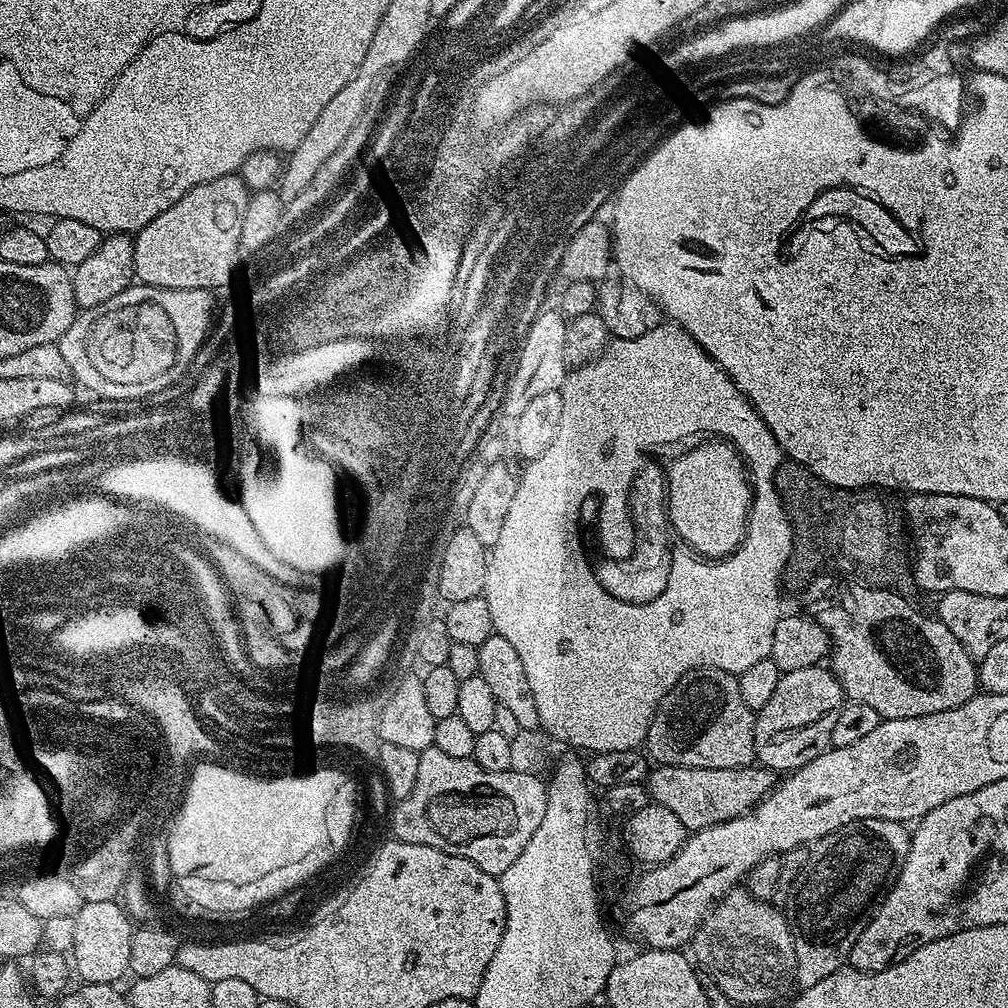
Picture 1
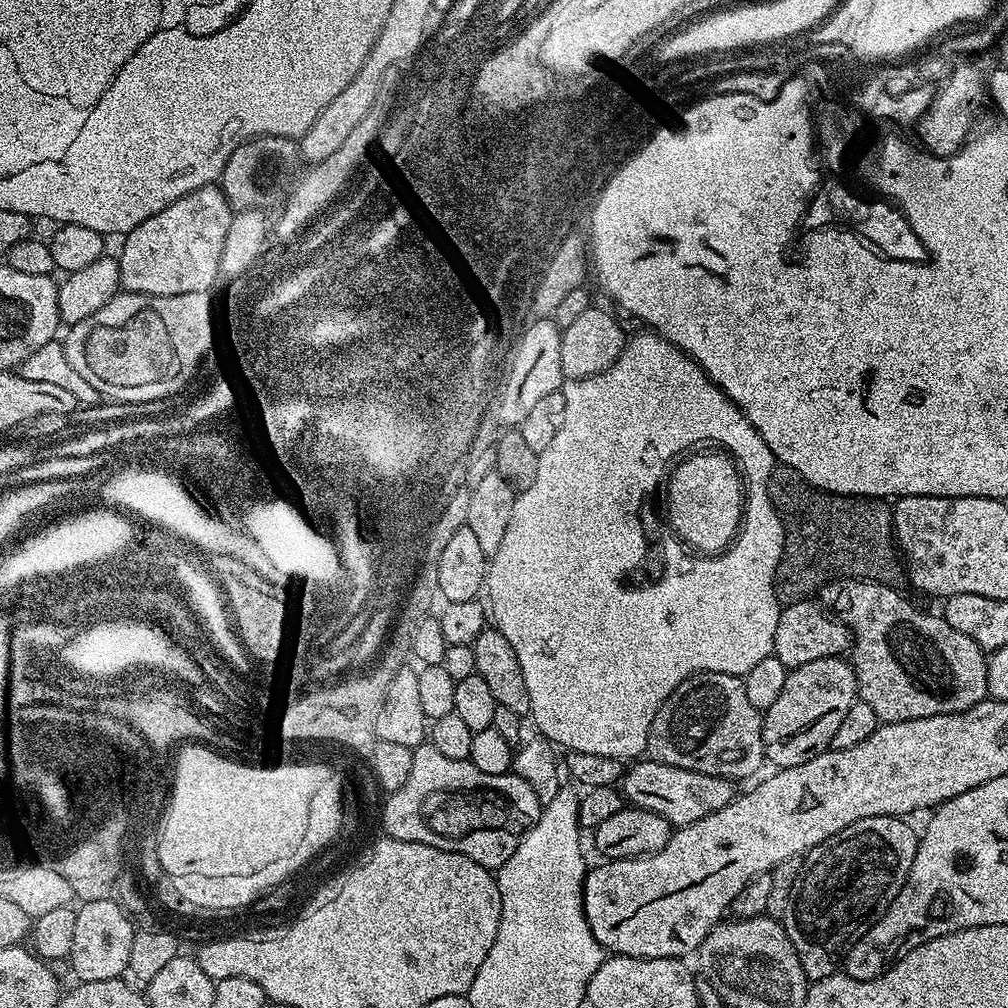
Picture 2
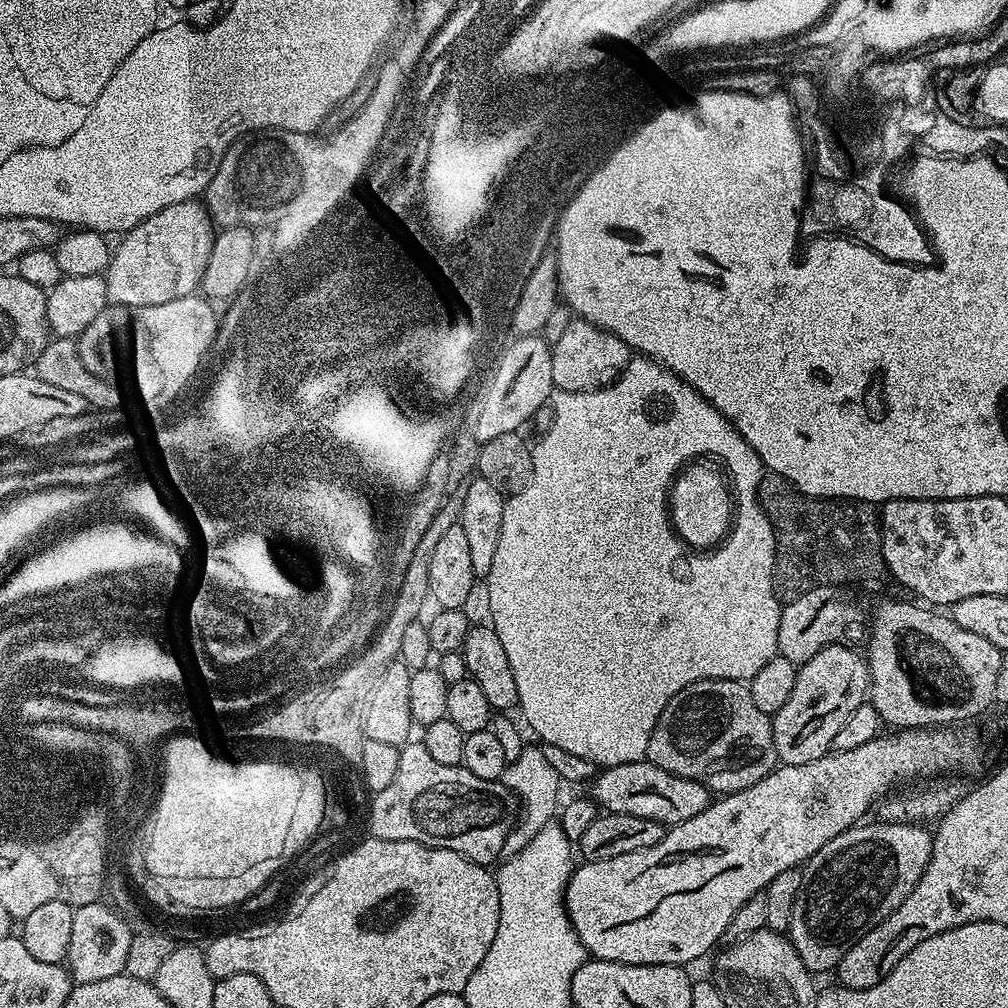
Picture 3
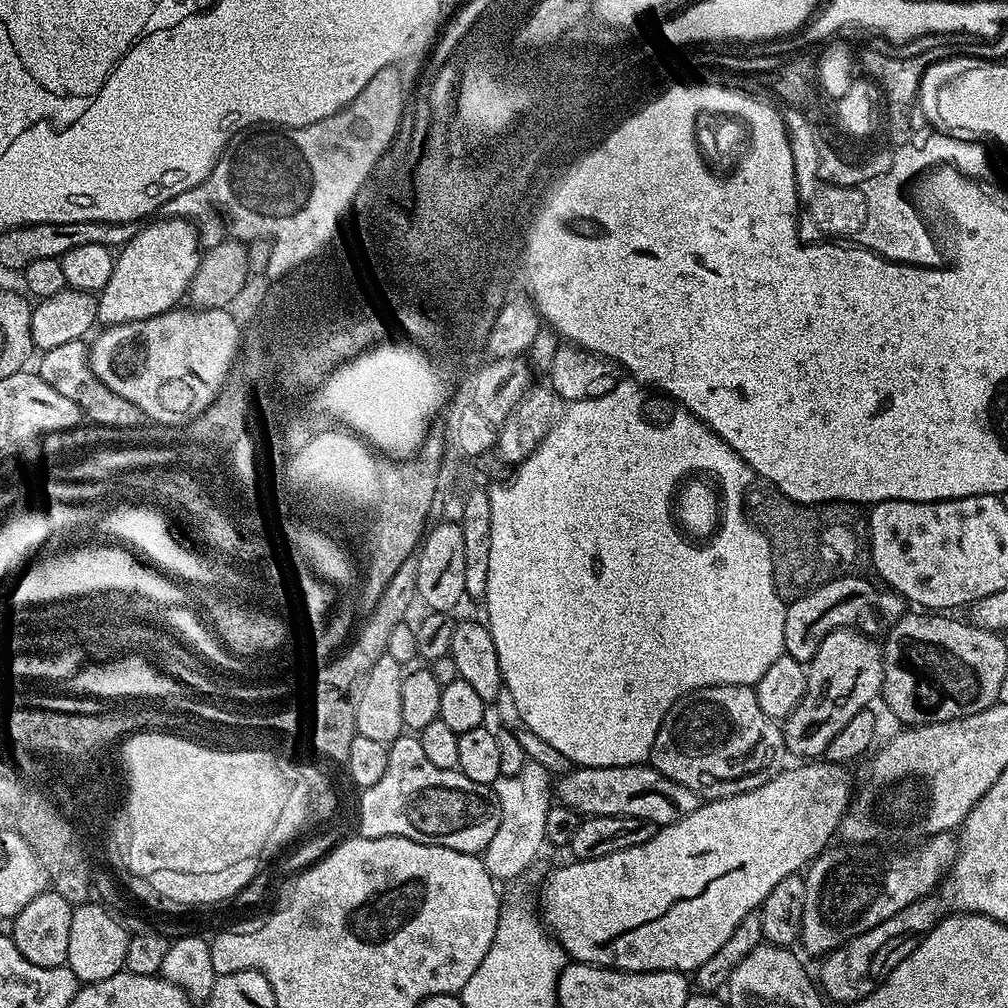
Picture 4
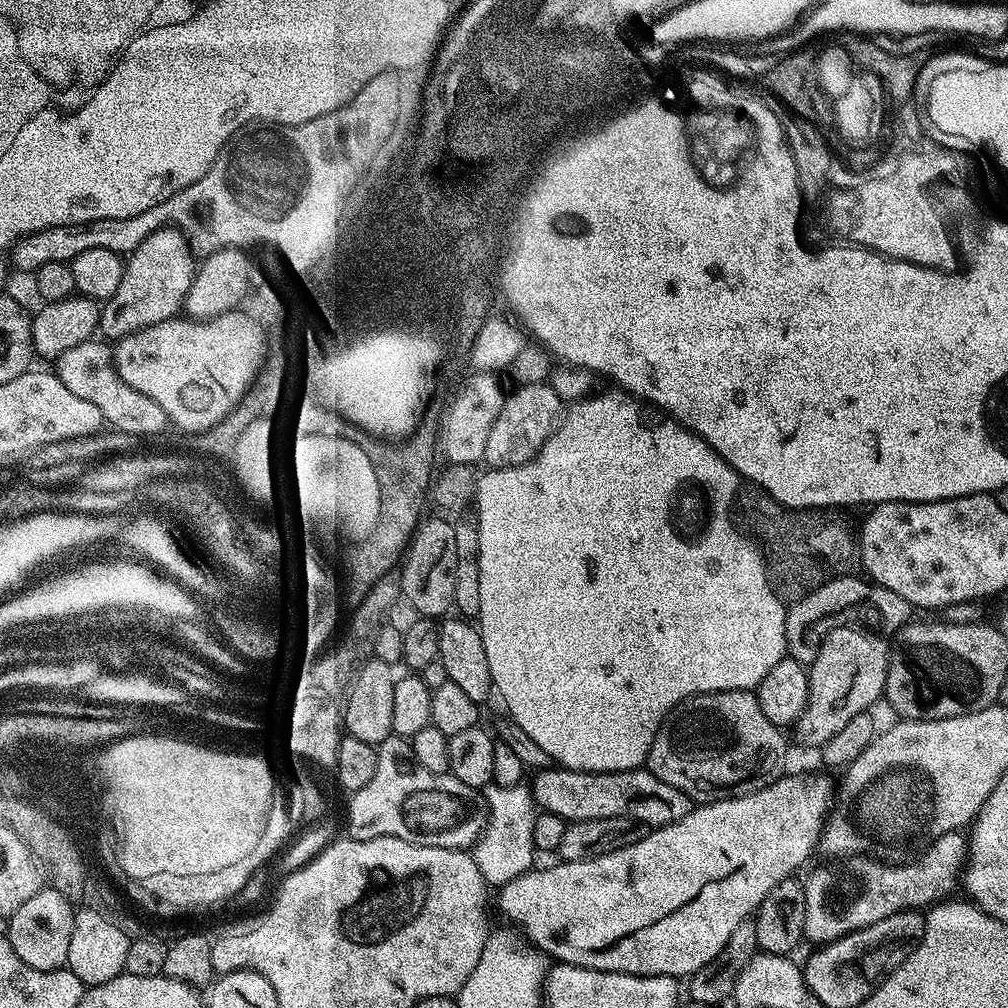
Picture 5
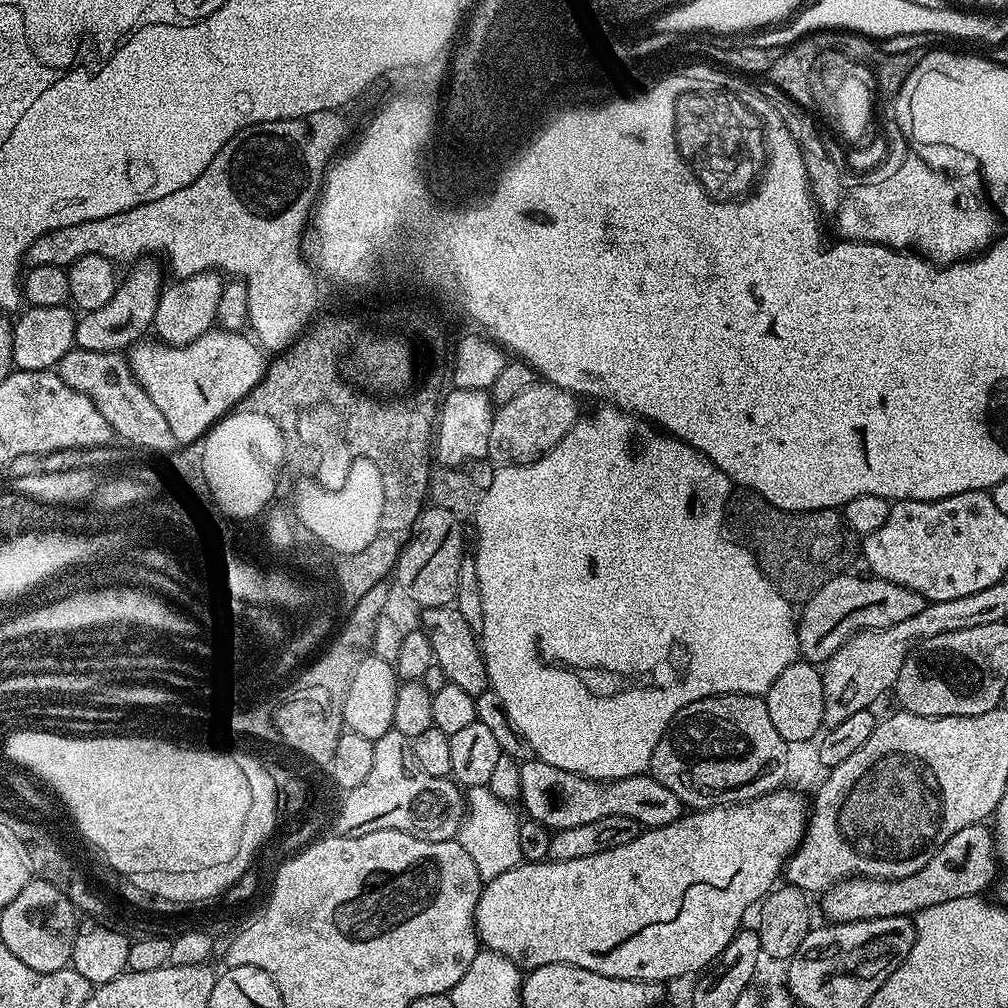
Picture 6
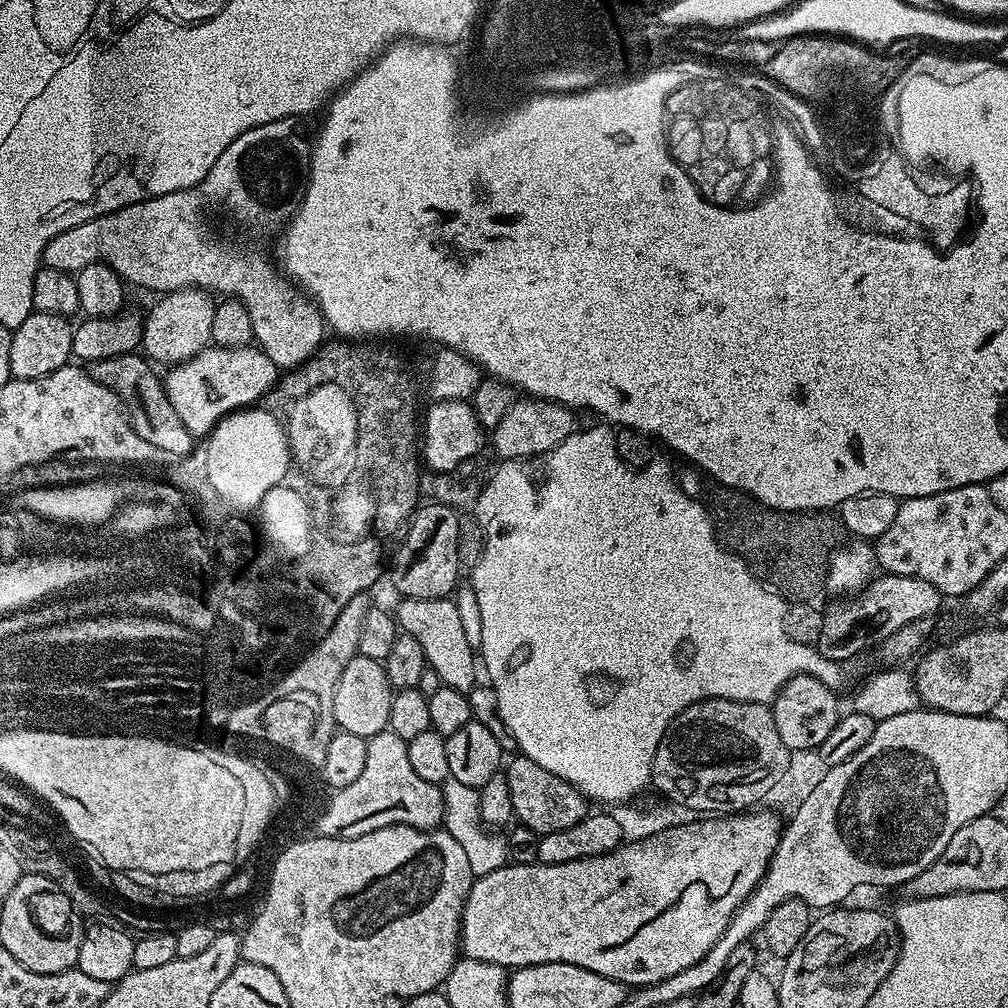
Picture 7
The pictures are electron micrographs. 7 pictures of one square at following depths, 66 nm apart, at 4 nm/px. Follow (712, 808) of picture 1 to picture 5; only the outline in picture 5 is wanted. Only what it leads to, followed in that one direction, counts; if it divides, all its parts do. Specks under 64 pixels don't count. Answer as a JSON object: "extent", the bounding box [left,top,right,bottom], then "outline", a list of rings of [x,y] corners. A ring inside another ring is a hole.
{"extent":[530,766,694,826],"outline":[[[549,766],[537,771],[530,791],[537,809],[554,814],[565,822],[618,818],[623,816],[645,826],[678,822],[692,811],[694,802],[682,790],[662,782],[652,772],[631,768],[625,772],[582,772],[575,768]]]}

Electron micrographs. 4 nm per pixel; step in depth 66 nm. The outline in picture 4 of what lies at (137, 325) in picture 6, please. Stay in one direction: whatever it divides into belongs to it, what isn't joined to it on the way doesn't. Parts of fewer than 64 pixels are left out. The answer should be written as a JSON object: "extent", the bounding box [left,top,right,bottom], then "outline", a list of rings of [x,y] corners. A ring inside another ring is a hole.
{"extent":[96,219,202,326],"outline":[[[156,219],[141,232],[139,229],[132,239],[119,249],[114,274],[98,296],[96,318],[101,325],[128,326],[135,321],[168,312],[175,309],[181,303],[179,300],[191,289],[192,279],[202,255],[196,226],[191,220]]]}

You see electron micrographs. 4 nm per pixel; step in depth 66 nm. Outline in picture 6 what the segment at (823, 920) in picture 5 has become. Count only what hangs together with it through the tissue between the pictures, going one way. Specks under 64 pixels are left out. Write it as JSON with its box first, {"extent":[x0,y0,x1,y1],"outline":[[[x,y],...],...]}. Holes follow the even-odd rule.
{"extent":[818,823,998,924],"outline":[[[987,823],[971,824],[966,826],[966,830],[958,830],[958,834],[954,834],[954,838],[947,840],[938,850],[938,854],[934,854],[934,858],[930,858],[930,862],[926,862],[926,866],[922,866],[922,870],[901,880],[876,880],[872,876],[850,876],[847,880],[840,881],[823,893],[821,900],[824,901],[818,904],[818,908],[819,911],[821,908],[829,916],[827,919],[834,924],[873,920],[887,916],[912,916],[930,906],[938,906],[938,902],[950,902],[954,898],[966,898],[987,893],[987,888],[991,884],[993,887],[997,876],[998,853],[993,829]]]}

